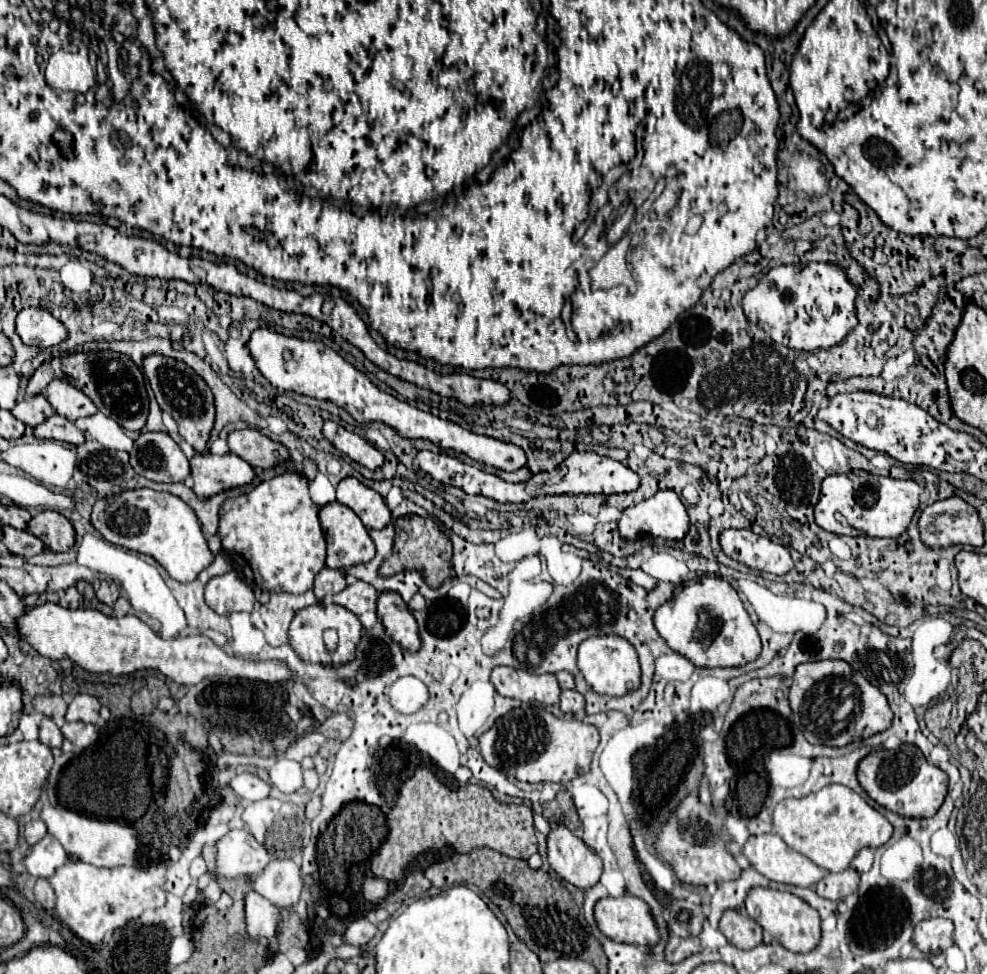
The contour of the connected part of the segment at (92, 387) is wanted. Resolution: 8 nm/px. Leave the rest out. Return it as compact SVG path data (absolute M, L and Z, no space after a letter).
M95 351L95 353L75 353L69 357L45 361L29 379L27 395L39 395L55 377L67 379L73 387L81 389L97 405L97 409L103 415L115 419L123 429L141 431L145 427L145 421L149 415L149 397L145 389L145 377L137 365L133 375L133 361L127 355L121 355L115 351Z

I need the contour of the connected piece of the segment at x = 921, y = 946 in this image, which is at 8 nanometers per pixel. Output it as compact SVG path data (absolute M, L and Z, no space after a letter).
M927 919L915 927L913 943L925 955L937 955L953 943L953 923L949 919Z

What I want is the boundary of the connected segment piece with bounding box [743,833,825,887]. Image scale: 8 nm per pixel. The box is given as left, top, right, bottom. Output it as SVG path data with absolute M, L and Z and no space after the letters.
M775 833L751 835L747 839L747 843L743 845L743 855L749 859L751 867L755 867L761 875L765 875L767 879L777 881L777 883L787 883L787 885L797 885L797 887L811 887L817 881L821 881L823 875L825 875L825 871L821 867L817 867L805 855L789 849L785 845L785 841L779 835L775 835Z

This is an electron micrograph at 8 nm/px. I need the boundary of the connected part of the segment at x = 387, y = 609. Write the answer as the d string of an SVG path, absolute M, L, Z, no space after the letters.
M391 591L379 595L377 601L377 617L381 619L385 633L403 649L419 651L421 637L417 631L417 621L407 609L405 601Z

